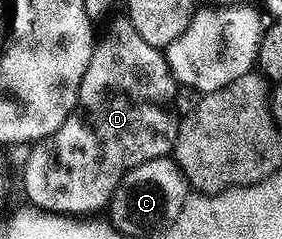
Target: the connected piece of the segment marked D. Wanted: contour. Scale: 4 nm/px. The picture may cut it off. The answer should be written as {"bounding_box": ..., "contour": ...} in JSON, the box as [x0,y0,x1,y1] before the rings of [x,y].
{"bounding_box":[23,16,177,216],"contour":[[[119,16],[108,30],[107,39],[104,42],[102,39],[96,45],[89,68],[85,68],[85,76],[81,80],[77,104],[65,124],[28,149],[31,151],[27,158],[31,162],[23,166],[26,201],[41,210],[64,216],[91,216],[94,210],[102,206],[104,209],[125,172],[137,168],[137,164],[145,164],[145,160],[165,158],[174,151],[177,115],[173,107],[176,89],[177,83],[167,67],[164,51],[149,44],[149,40],[141,40],[131,21],[126,16]]]}

